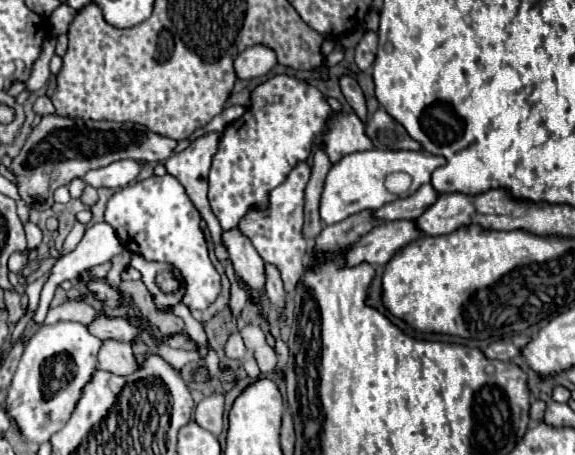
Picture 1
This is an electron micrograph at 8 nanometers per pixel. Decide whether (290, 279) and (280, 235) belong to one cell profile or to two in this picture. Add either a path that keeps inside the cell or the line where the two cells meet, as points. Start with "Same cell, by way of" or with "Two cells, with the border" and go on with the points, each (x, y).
Same cell, by way of (282, 256)

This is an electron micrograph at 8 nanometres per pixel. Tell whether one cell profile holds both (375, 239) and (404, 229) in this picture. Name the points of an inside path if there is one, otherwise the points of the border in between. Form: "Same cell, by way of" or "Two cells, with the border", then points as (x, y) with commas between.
Same cell, by way of (390, 231)

